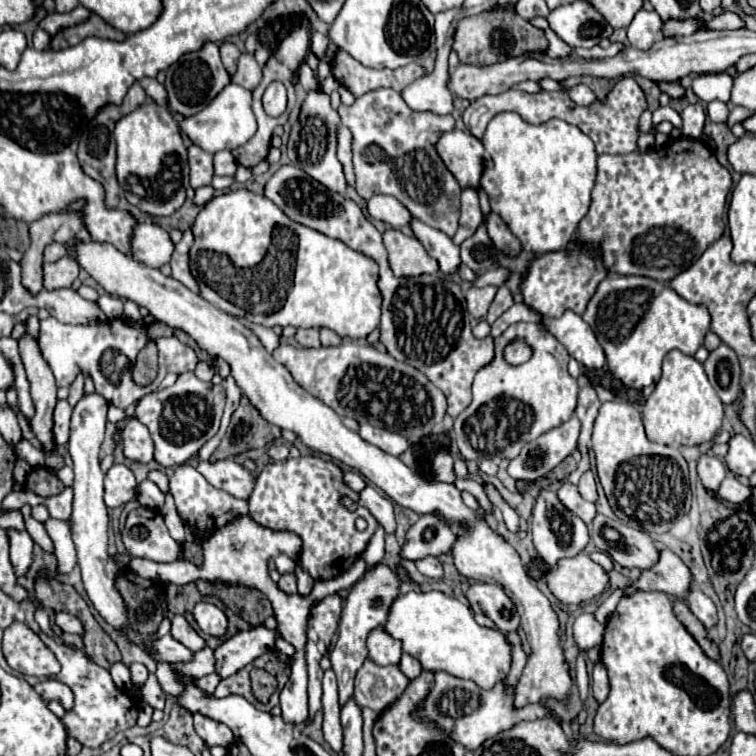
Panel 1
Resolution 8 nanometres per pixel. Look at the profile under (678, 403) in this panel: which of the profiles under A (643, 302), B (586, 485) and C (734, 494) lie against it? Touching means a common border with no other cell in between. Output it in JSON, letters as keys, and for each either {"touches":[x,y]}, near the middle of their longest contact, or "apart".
{"A":{"touches":[664,358]},"B":"apart","C":"apart"}

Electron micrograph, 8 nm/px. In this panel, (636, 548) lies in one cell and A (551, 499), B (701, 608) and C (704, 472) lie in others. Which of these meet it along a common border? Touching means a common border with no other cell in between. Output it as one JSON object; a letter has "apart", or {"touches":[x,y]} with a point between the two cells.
{"A":{"touches":[589,533]},"B":"apart","C":"apart"}

